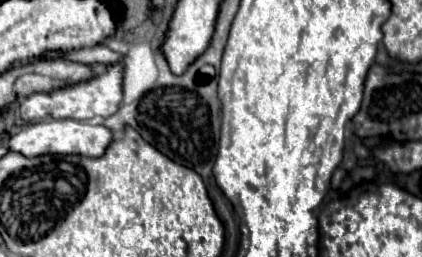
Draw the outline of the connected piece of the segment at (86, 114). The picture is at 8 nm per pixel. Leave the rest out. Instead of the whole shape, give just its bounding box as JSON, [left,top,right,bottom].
[20,62,122,122]

